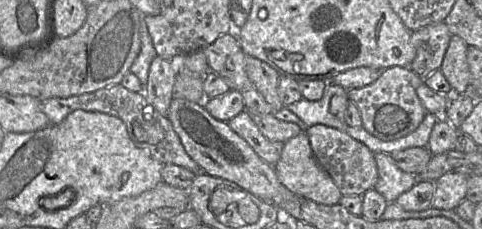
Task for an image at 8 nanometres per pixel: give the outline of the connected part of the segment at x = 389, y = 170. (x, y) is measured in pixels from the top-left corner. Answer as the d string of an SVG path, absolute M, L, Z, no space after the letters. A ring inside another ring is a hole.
M375 152L374 159L378 179L373 189L379 192L388 204L395 202L400 194L410 190L418 182L415 175L398 168L389 154Z

